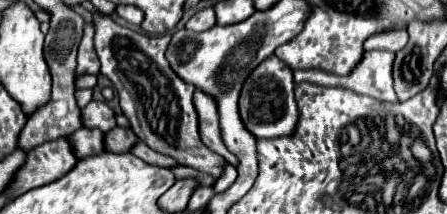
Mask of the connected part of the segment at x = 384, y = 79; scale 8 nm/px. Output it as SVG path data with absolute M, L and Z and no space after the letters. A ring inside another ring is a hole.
M369 50L363 54L361 62L347 76L337 76L319 69L295 70L296 83L311 82L321 86L343 86L351 88L359 94L377 98L381 102L397 102L397 94L393 90L393 52L385 50Z

